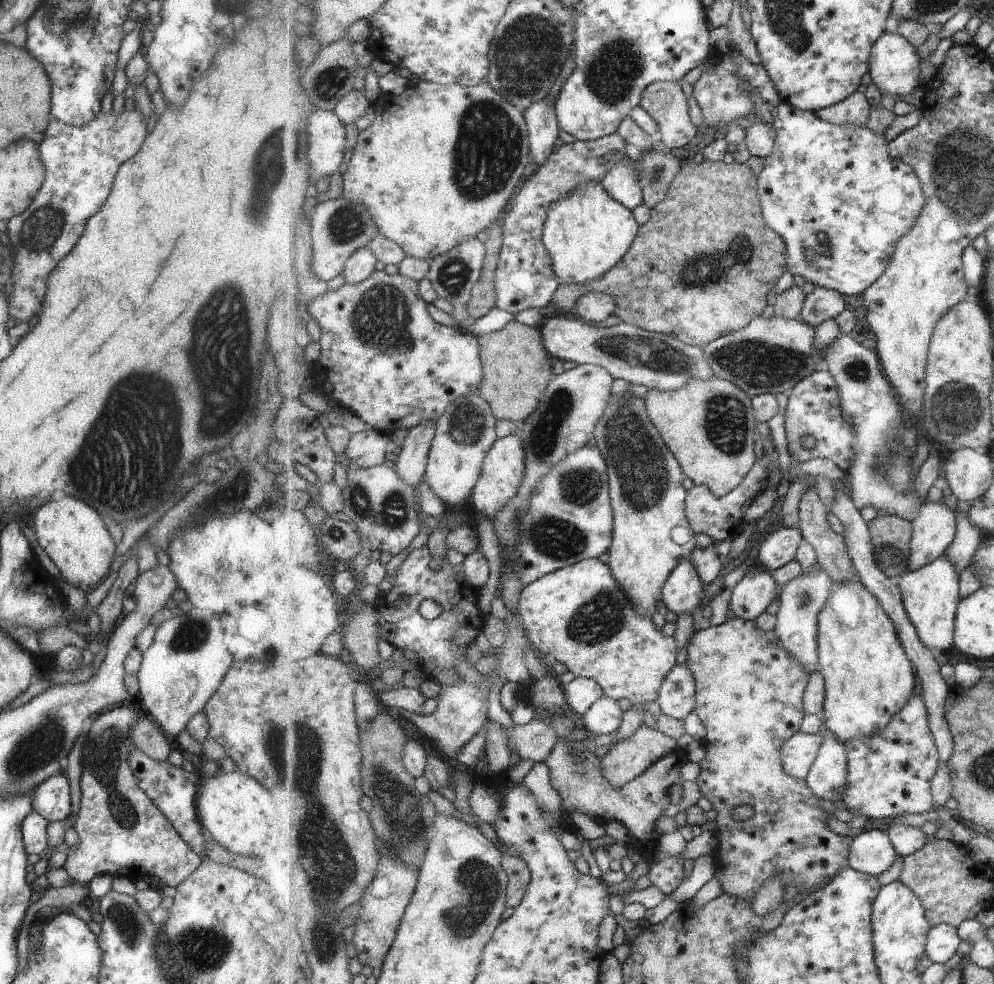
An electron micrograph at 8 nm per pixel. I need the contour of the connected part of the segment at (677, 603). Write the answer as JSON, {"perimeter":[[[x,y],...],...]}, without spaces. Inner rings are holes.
{"perimeter":[[[682,560],[670,574],[662,590],[662,602],[673,614],[695,616],[705,611],[703,607],[705,593],[702,578],[691,560]]]}

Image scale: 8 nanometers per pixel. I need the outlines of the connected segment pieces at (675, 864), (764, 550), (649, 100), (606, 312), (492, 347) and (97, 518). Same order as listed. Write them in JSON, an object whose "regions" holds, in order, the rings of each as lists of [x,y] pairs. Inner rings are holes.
{"regions":[[[[676,857],[666,858],[662,861],[651,862],[651,868],[648,872],[651,882],[665,895],[674,893],[679,885],[686,878],[683,874],[684,863],[677,860]]],[[[780,528],[769,534],[758,550],[756,566],[772,571],[778,571],[795,560],[795,554],[803,542],[804,536],[798,528]]],[[[657,81],[642,94],[642,107],[657,121],[659,138],[669,149],[683,148],[697,136],[689,116],[689,100],[680,82]]],[[[591,291],[577,301],[572,315],[591,324],[602,323],[613,316],[617,308],[616,298],[612,295]]],[[[517,320],[501,331],[479,337],[484,379],[479,394],[491,405],[499,421],[523,424],[538,410],[542,396],[555,377],[554,357],[543,342],[541,329]]],[[[73,497],[55,501],[45,499],[36,505],[32,530],[39,546],[55,564],[62,578],[70,585],[87,591],[99,584],[114,558],[116,544],[106,529],[105,520],[95,509]]]]}

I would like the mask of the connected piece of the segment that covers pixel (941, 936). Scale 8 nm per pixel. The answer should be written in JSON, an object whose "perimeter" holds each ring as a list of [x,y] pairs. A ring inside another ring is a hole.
{"perimeter":[[[947,923],[934,925],[926,942],[926,956],[933,963],[945,964],[957,954],[961,941],[958,929],[954,926]]]}

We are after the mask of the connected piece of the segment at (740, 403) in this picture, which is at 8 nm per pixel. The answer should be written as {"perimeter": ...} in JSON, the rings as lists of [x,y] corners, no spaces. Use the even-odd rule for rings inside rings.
{"perimeter":[[[721,377],[690,380],[676,391],[653,389],[647,395],[647,410],[663,440],[679,461],[683,472],[695,485],[707,485],[715,496],[724,497],[741,486],[758,459],[755,454],[756,410],[752,397]]]}

